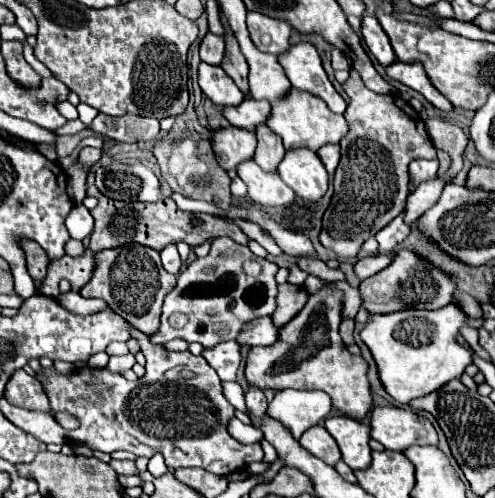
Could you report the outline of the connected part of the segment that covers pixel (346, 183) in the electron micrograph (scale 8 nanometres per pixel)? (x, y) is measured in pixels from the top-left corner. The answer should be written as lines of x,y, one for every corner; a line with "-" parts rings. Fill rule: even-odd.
351,69
349,79
343,83
343,91
349,97
349,105
345,111
345,119
349,123
349,133
339,143
341,161
339,161
339,167
333,177
335,191
333,191
329,209
325,211
323,231
321,231
319,239
321,239
323,247
333,249
341,257
355,257
357,251
361,249
361,245
369,237
377,235
387,223
391,223
391,219
395,219
403,211
405,199
409,195
407,165
411,163
411,159
435,159
437,151
425,131
425,123
419,117
419,113
407,101
403,101
399,95
379,95
375,91
369,91
365,87
365,83
361,81
361,75
355,69

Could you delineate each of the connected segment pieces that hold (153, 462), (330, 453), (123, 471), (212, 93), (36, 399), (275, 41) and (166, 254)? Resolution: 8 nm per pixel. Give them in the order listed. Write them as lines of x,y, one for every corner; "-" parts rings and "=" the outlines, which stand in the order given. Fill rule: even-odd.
157,453
155,457
151,457
151,459
149,459
149,467
147,467
147,471
149,471
153,477
159,477
159,475
165,475
169,469
167,469
167,465
165,465
163,457
=
313,425
313,427
309,427
309,429
301,435
299,443
301,443
303,449
307,449
311,455
319,457
319,459
325,461
327,465
335,465
335,463
341,459
337,443
331,439
329,431
325,431
323,425
=
112,459
109,465
118,475
138,475
139,471
132,460
=
201,63
197,77
199,77
201,91
213,103
217,103
217,105
239,105
243,101
243,93
239,91
239,87
235,87
235,83
231,83
231,79
227,79
227,75
223,75
221,67
=
23,369
15,371
5,387
5,399
9,403
15,403
19,407
27,407
27,409
35,409
35,411
51,411
49,399
43,391
43,387
39,385
39,381
31,375
27,375
=
257,11
247,13
247,27
251,33
251,41
257,49
273,55
281,55
289,47
291,25
281,19
267,17
=
167,245
163,251
161,251
161,263
163,263
163,269
177,275
179,269
181,269
181,259
179,259
179,253
177,253
177,247
175,245

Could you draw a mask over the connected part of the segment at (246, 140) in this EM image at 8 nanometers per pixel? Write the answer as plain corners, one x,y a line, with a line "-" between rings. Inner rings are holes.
221,127
211,137
213,153
225,171
233,171
241,159
253,159
255,133
241,127

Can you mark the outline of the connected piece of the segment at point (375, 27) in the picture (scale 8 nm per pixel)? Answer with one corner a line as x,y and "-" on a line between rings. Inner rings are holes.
363,17
363,23
361,23
361,35
369,47
369,51
375,55
375,59
387,67
395,61
395,53
393,53
393,47
383,31
383,27
379,25
379,21
375,17

